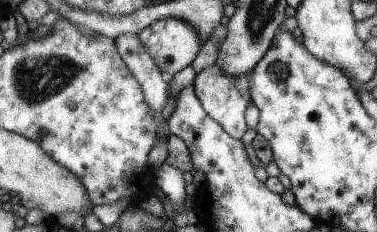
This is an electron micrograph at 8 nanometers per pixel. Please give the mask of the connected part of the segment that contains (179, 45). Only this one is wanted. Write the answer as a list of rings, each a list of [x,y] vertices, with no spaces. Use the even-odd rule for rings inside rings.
[[[173,16],[155,20],[138,34],[145,50],[167,77],[191,65],[204,44],[189,22]]]

